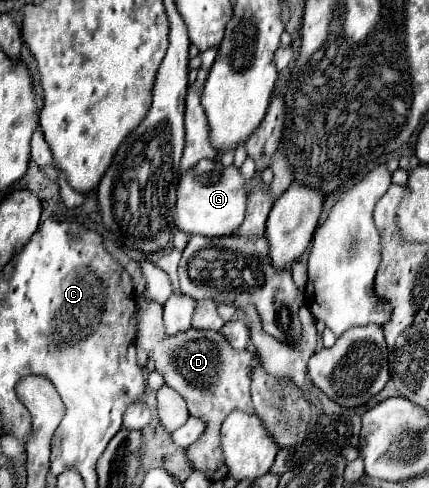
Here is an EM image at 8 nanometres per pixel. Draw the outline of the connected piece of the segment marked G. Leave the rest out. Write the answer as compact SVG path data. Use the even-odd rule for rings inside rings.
M203 159L191 171L185 171L177 185L175 227L189 235L223 237L233 235L245 219L247 193L245 179L235 165L223 167L217 159Z

